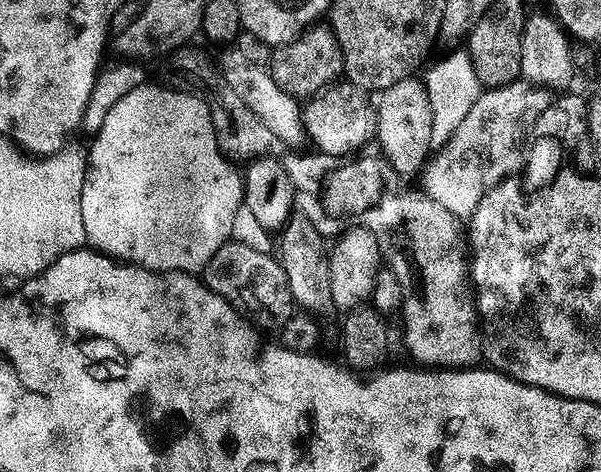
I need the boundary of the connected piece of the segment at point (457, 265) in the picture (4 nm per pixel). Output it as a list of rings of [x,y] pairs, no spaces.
[[[311,151],[305,157],[284,161],[284,169],[292,180],[296,193],[304,193],[303,212],[316,209],[319,198],[327,204],[332,213],[357,211],[353,222],[365,225],[376,236],[380,244],[383,264],[398,275],[402,283],[402,314],[404,313],[404,345],[413,357],[413,362],[424,367],[459,369],[472,367],[481,360],[478,340],[478,314],[473,290],[470,288],[470,265],[466,260],[466,241],[462,236],[462,225],[458,218],[442,203],[438,203],[427,191],[407,189],[400,174],[392,169],[387,158],[380,151],[360,151],[347,157],[331,157],[319,151]]]

